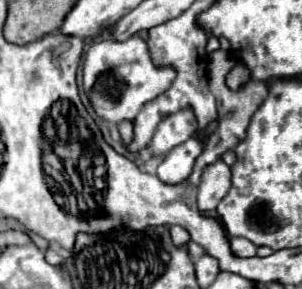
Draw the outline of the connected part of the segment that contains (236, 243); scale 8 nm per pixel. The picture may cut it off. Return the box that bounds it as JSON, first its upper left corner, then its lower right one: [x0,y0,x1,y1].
[231,238,257,258]

